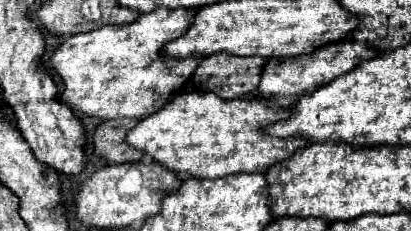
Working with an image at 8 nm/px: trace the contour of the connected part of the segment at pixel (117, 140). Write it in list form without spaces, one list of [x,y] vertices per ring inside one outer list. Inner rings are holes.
[[[119,118],[119,120],[105,120],[97,126],[93,132],[93,150],[101,158],[105,158],[109,164],[125,164],[125,162],[137,162],[143,152],[137,148],[131,148],[125,142],[125,134],[137,124],[137,118]]]

